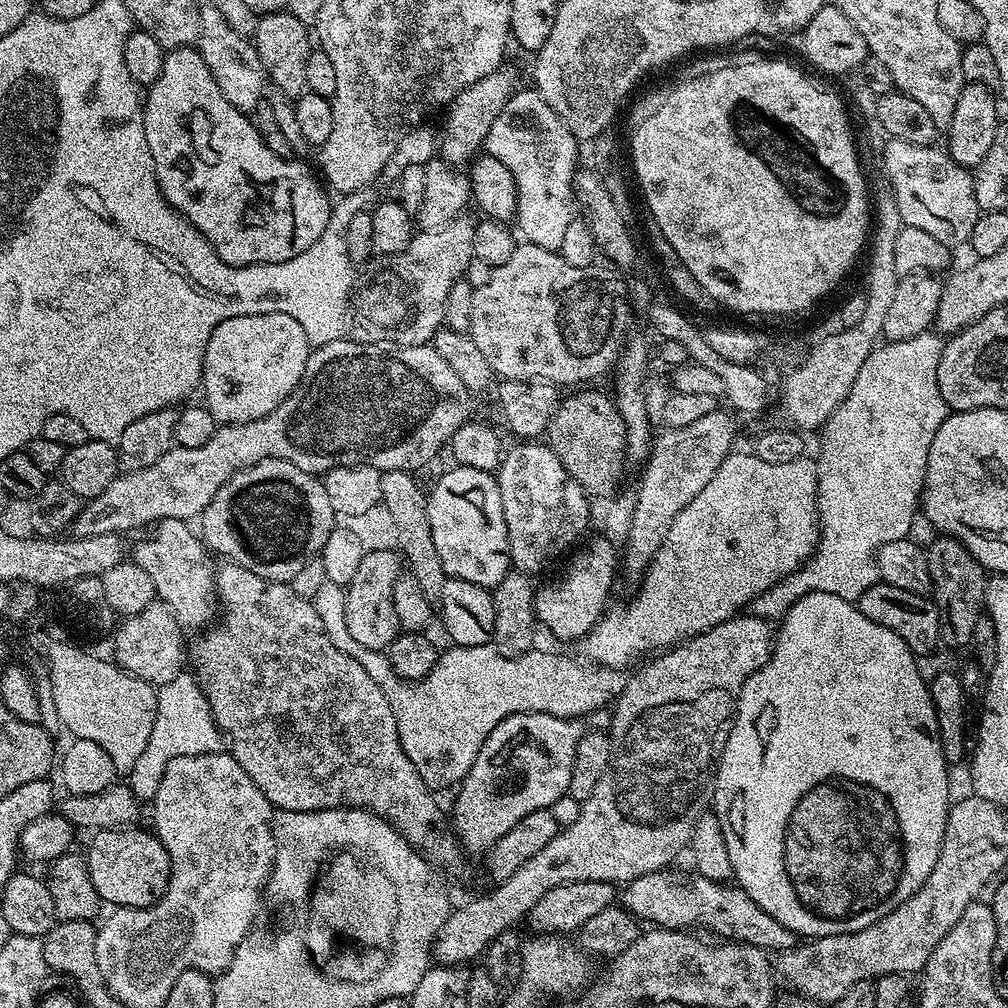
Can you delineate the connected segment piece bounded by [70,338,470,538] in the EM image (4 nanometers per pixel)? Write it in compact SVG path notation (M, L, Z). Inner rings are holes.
M341 338L313 347L298 386L279 406L270 410L270 414L250 422L219 425L210 442L189 448L174 446L162 454L154 466L146 466L146 470L121 471L102 494L81 507L78 518L72 523L71 535L76 538L114 536L132 532L143 524L155 525L161 520L195 521L235 472L263 460L294 462L298 470L313 474L363 464L377 468L382 474L390 471L416 474L423 464L430 463L439 454L443 444L445 447L451 441L454 430L469 419L468 399L470 393L462 386L462 378L454 374L450 362L446 362L431 343L397 348L359 344L357 340Z

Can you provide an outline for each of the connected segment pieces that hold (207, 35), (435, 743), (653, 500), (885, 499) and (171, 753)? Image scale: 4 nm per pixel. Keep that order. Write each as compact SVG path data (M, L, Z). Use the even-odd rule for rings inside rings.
M204 2L200 5L200 39L198 41L198 51L210 66L210 74L214 74L214 82L218 82L218 90L222 90L222 95L230 106L234 106L245 114L255 113L256 107L261 104L266 96L266 77L264 67L258 58L258 50L255 43L249 37L238 34L214 10L211 2Z
M328 580L319 588L314 603L318 610L318 618L322 618L322 626L330 642L334 642L339 652L350 654L350 658L357 660L362 670L366 670L366 674L370 674L370 678L374 678L374 682L378 682L380 689L388 696L390 706L394 710L402 750L406 758L414 762L414 768L422 774L426 786L433 790L455 789L460 781L466 778L487 736L507 716L516 712L541 712L560 719L575 720L583 718L582 716L588 718L593 713L607 709L624 689L625 673L615 668L608 668L604 664L585 662L583 659L571 660L570 657L559 656L556 652L539 652L539 650L527 652L518 658L506 658L498 654L491 643L465 648L449 647L449 652L441 651L434 670L430 670L426 678L415 683L410 680L400 680L398 674L394 674L384 652L366 650L366 646L358 646L358 642L354 642L354 637L350 635L350 630L346 630L341 585Z
M717 410L706 414L691 426L668 428L652 441L652 451L643 463L644 474L640 478L640 489L636 492L636 504L630 508L630 523L626 537L628 549L622 552L622 572L633 582L639 581L656 559L656 552L662 546L674 518L698 494L702 494L706 482L714 478L718 466L734 451L737 417L731 411Z
M929 330L906 342L893 340L881 343L872 349L870 358L862 362L850 394L838 406L822 429L818 455L818 490L816 505L820 515L820 541L816 553L796 572L782 578L770 590L758 594L750 605L751 615L769 622L779 621L788 613L790 606L806 594L838 594L838 598L859 601L870 586L880 580L876 555L886 542L897 534L904 534L912 520L912 496L919 497L924 491L926 466L934 434L938 426L950 414L948 404L938 390L938 358L942 358L944 340L935 331Z
M181 672L170 682L157 687L154 729L151 730L146 750L128 773L129 788L138 800L151 801L156 797L166 766L174 758L216 753L223 751L223 748L223 736L213 721L208 700L200 684L191 673Z

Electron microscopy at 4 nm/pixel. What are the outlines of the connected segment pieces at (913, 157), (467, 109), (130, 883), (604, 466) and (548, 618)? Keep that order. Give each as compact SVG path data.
M889 139L887 143L884 148L884 168L888 171L889 182L892 183L890 194L896 199L901 221L907 227L926 230L926 234L938 238L938 242L949 246L960 244L963 240L964 243L971 241L976 219L982 215L972 185L973 173L958 162L954 162L943 147L914 146L910 142L893 139Z
M501 66L494 74L486 74L486 78L462 90L462 94L458 94L451 104L447 105L448 118L444 122L444 132L442 128L438 136L439 159L450 165L460 166L463 160L471 161L483 149L484 140L490 134L494 118L502 114L502 106L506 106L506 102L517 87L515 78L515 74L508 66Z
M140 826L106 828L95 833L88 844L86 863L90 882L105 905L116 908L149 908L162 898L168 889L170 857L162 842L151 831L143 832Z
M588 390L573 391L576 393L574 393L573 396L569 398L569 400L567 397L567 399L565 399L563 401L563 403L561 403L560 407L557 408L556 413L554 413L554 415L552 415L552 421L550 421L548 424L548 431L546 433L546 443L549 448L552 448L554 450L554 454L558 454L558 462L562 462L562 466L566 466L566 470L570 474L570 478L574 478L574 482L578 482L578 486L582 486L584 488L584 491L588 493L589 497L596 498L596 496L608 496L608 495L609 495L608 497L611 497L613 494L616 494L616 493L611 494L611 492L618 491L620 488L620 483L622 483L624 480L624 464L626 465L626 449L624 446L624 443L626 442L626 426L622 422L622 414L616 408L616 401L615 401L615 399L613 399L613 397L611 395L603 396L603 394L600 392L584 392L584 391L588 391Z
M606 536L594 538L588 548L576 553L564 572L554 581L540 586L536 591L535 610L537 621L562 640L579 641L587 636L603 616L614 578L618 576L618 550Z

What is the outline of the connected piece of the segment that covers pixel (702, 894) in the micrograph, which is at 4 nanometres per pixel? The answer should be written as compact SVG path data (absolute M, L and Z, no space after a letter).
M661 870L651 872L642 878L634 878L622 892L622 904L627 908L633 916L641 921L647 922L649 925L658 928L674 928L677 930L700 930L696 928L709 928L713 932L713 937L727 938L732 942L741 944L753 944L759 948L769 950L791 950L797 947L798 937L786 926L782 926L782 922L778 922L774 918L770 918L770 914L766 914L751 898L741 890L739 886L729 886L727 883L711 880L699 874L691 874L692 876L679 876L673 870Z

